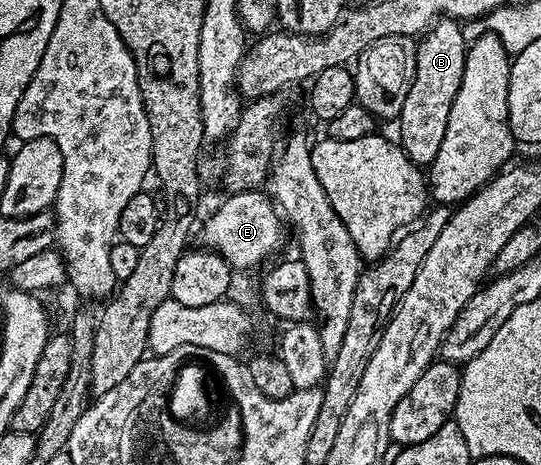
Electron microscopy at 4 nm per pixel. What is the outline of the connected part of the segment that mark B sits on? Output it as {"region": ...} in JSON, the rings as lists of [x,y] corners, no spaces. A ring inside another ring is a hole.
{"region":[[[439,18],[422,33],[416,44],[416,74],[412,78],[412,90],[408,90],[408,98],[404,98],[404,110],[400,110],[396,127],[402,137],[402,149],[410,156],[412,163],[428,166],[436,158],[440,150],[440,142],[444,142],[444,130],[448,130],[448,114],[452,111],[452,102],[456,102],[456,90],[460,90],[464,78],[464,62],[468,39],[462,33],[463,25],[449,18]]]}

